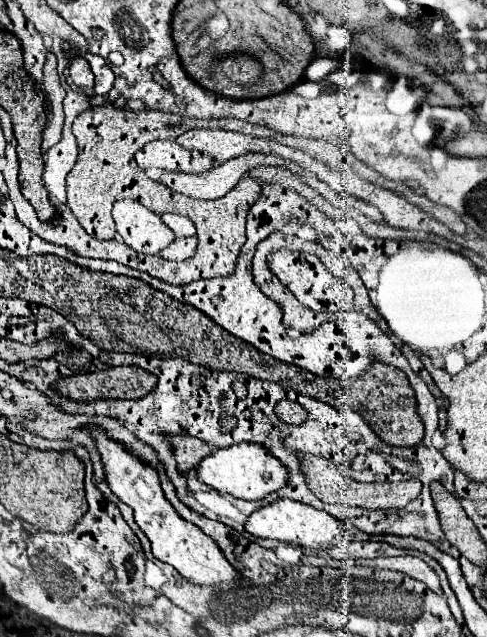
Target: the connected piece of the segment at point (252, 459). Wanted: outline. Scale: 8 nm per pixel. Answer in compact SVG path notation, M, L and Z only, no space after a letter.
M238 443L224 449L214 449L212 455L202 459L202 463L198 465L198 479L220 493L228 493L238 499L258 501L288 485L290 473L288 467L282 465L282 461L276 459L264 445Z

